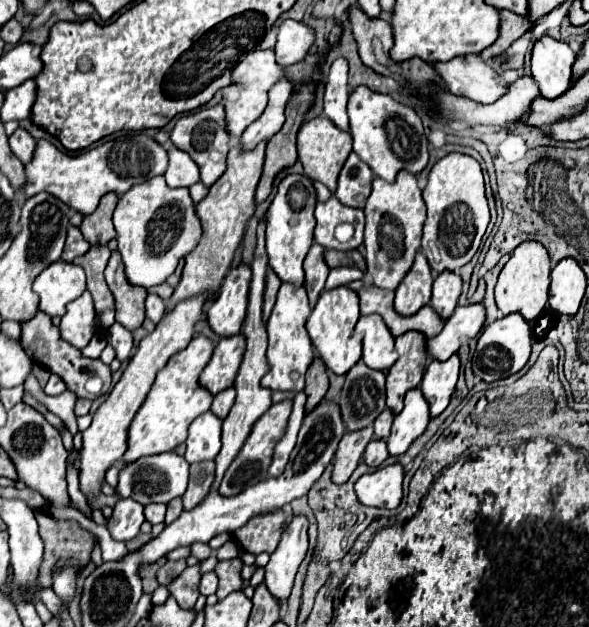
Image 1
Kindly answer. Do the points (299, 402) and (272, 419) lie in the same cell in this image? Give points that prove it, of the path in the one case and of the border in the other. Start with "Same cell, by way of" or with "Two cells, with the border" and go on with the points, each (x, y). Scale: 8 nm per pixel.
Two cells, with the border (269, 476), (268, 469), (269, 466), (272, 464), (273, 450), (275, 444), (283, 437), (285, 431), (285, 424), (287, 424), (292, 412), (293, 401)

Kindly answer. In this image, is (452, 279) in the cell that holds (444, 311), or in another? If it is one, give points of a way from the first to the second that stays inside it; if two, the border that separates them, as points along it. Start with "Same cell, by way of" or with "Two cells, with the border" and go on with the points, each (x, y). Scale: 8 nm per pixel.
Same cell, by way of (445, 311)

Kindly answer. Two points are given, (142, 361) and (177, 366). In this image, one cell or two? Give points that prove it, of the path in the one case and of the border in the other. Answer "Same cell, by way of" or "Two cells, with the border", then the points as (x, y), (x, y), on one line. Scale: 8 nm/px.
Two cells, with the border (128, 440), (128, 427), (136, 416), (138, 409), (146, 400), (156, 375), (166, 366), (170, 357), (188, 347), (196, 333)

